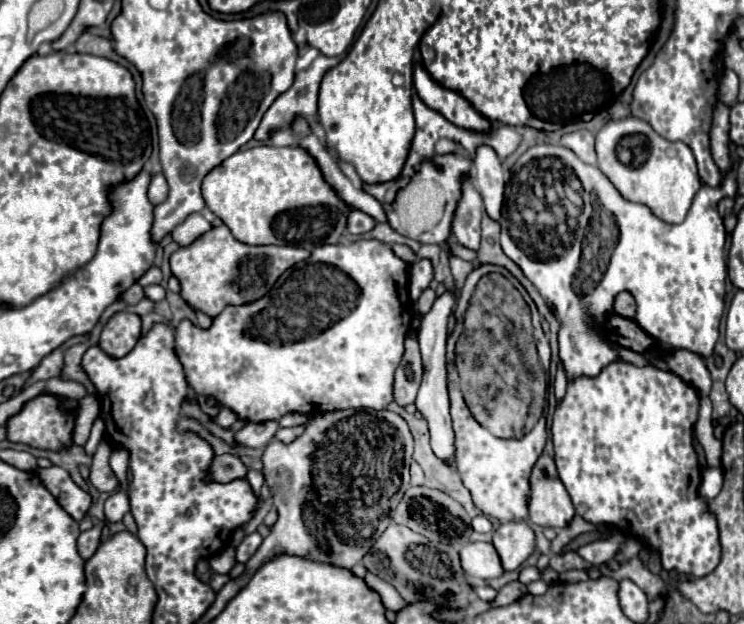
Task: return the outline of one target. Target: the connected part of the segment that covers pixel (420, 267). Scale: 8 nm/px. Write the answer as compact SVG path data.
M419 260L419 262L411 264L411 270L409 270L409 296L411 296L411 300L417 300L419 294L429 286L431 280L433 280L433 268L431 268L429 260Z

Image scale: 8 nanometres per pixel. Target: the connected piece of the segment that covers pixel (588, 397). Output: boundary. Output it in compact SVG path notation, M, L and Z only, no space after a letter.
M615 360L611 364L607 364L597 376L589 378L589 376L577 376L573 380L567 382L567 392L563 396L563 400L559 400L557 410L553 414L553 426L551 426L551 434L553 434L553 444L555 444L555 464L557 464L557 472L559 478L563 482L563 486L567 488L575 512L591 522L591 524L611 524L617 526L619 530L635 536L637 540L645 542L647 546L651 546L653 550L657 550L661 554L661 566L665 570L677 570L681 574L689 574L695 578L703 578L707 574L711 574L717 564L721 562L721 542L719 542L719 524L715 514L709 508L709 500L703 498L699 494L699 486L701 486L701 472L699 472L699 462L697 462L697 452L693 446L693 428L699 416L699 396L697 390L687 384L681 376L669 372L669 370L661 370L655 364L647 364L647 366L635 366L631 362L623 362L623 360Z

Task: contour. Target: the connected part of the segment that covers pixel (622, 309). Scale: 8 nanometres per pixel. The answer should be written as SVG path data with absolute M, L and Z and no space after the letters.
M629 292L617 294L615 304L613 304L613 310L615 310L619 316L623 316L623 318L633 320L633 318L635 318L635 300L633 300L633 296L631 296Z

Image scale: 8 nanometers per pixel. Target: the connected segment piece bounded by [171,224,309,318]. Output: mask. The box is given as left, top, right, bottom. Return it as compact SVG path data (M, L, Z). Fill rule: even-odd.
M221 224L219 228L209 230L209 234L197 238L193 246L179 248L171 256L171 272L181 282L183 300L191 308L201 310L213 318L227 304L245 304L265 296L273 282L287 268L305 260L307 256L309 252L305 248L295 246L247 246L235 240L231 230L225 224Z

